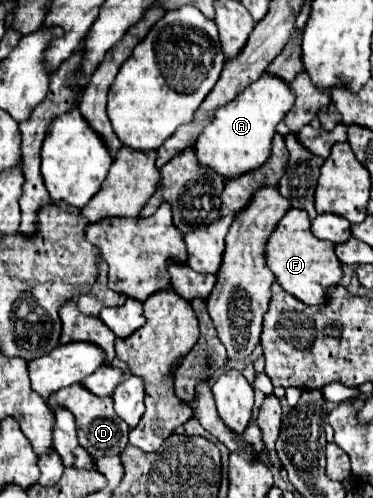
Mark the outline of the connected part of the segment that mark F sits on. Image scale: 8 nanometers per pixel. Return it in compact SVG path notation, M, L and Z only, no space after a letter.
M289 209L269 237L267 265L279 279L281 287L307 305L325 305L329 287L337 285L343 277L341 263L335 255L335 245L313 237L309 217L303 209Z

